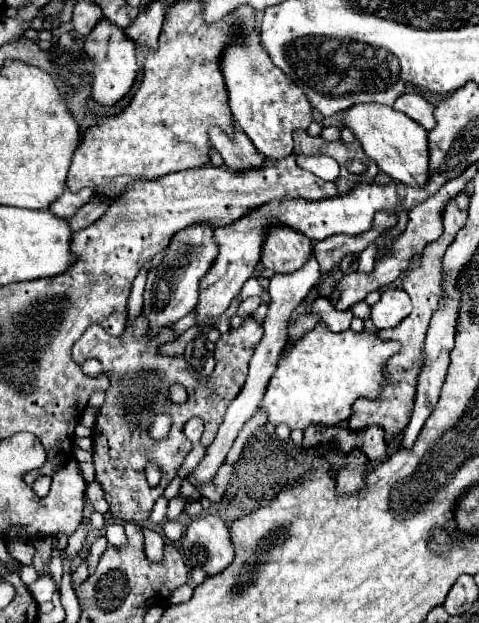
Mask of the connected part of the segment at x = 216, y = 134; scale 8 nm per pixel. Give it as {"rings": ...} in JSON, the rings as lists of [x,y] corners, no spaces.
{"rings":[[[213,128],[209,130],[209,138],[231,172],[245,172],[263,166],[265,158],[257,154],[255,146],[251,146],[251,140],[245,134],[235,132],[235,138],[231,140],[227,138],[227,134],[223,134],[223,130]]]}

